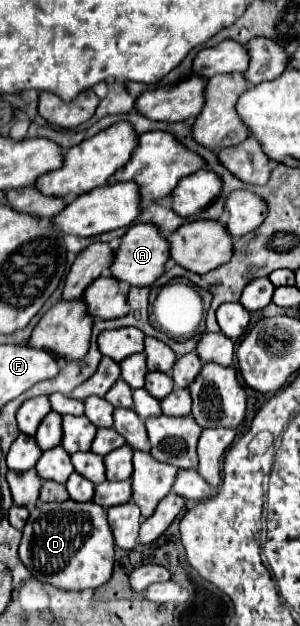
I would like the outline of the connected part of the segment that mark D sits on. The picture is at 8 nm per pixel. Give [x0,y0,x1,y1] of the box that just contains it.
[19,503,113,591]

